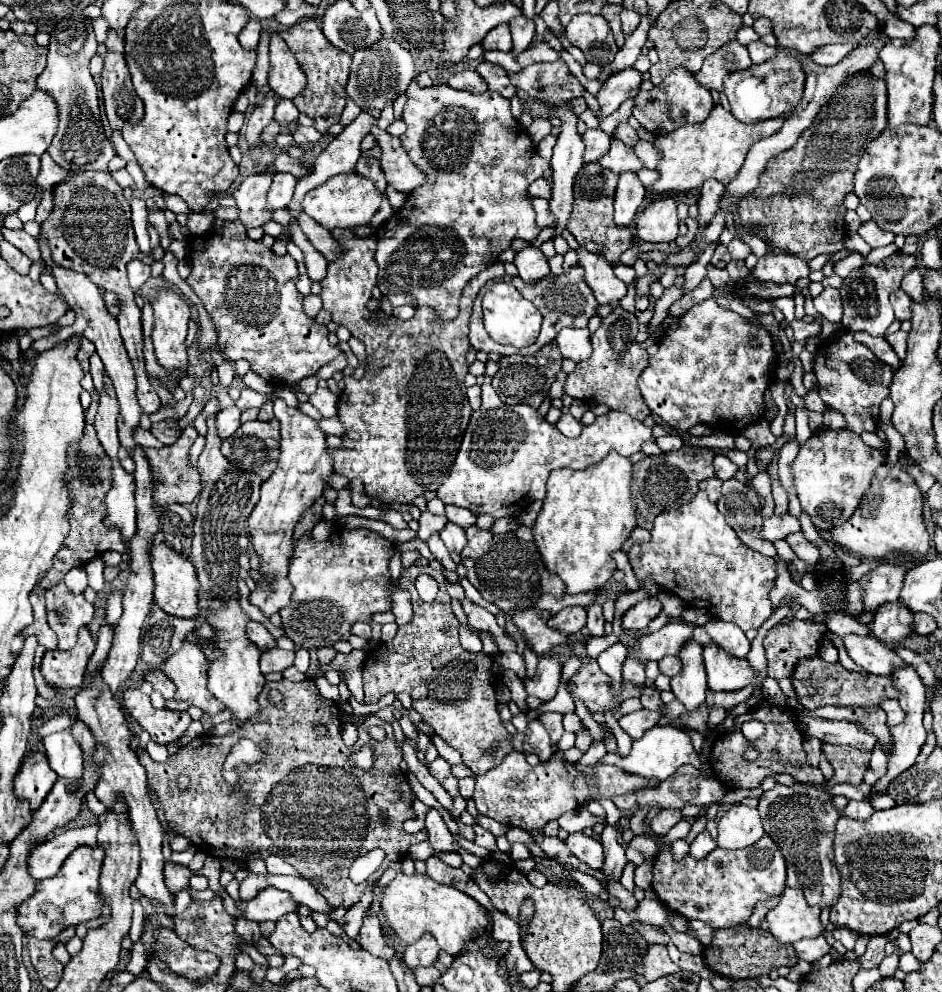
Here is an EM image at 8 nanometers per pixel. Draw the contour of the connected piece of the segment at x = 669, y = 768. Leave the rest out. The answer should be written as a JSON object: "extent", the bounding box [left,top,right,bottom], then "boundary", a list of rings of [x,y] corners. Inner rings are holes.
{"extent":[607,725,707,781],"boundary":[[[655,725],[651,727],[649,731],[645,731],[645,735],[637,741],[633,741],[633,749],[631,749],[631,755],[629,757],[619,757],[619,755],[613,755],[609,753],[607,755],[607,763],[615,765],[615,767],[621,767],[629,773],[635,773],[635,775],[641,775],[641,777],[657,777],[659,781],[665,781],[667,777],[671,777],[683,763],[689,763],[697,769],[705,769],[707,765],[699,759],[699,755],[695,753],[693,745],[691,745],[691,737],[687,731],[683,729],[677,729],[673,725]]]}

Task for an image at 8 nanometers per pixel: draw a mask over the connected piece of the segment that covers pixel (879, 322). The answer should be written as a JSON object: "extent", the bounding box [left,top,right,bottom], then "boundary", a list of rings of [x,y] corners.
{"extent":[841,253,919,335],"boundary":[[[895,253],[887,259],[883,259],[881,265],[867,265],[857,271],[851,271],[841,285],[841,297],[843,297],[843,327],[847,331],[867,331],[871,335],[885,335],[887,327],[893,323],[893,307],[889,303],[889,295],[901,287],[903,277],[919,267],[917,255],[903,255]]]}

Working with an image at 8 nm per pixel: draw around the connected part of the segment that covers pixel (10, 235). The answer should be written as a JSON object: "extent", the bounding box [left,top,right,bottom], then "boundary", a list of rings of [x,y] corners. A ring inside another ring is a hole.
{"extent":[3,227,41,263],"boundary":[[[3,227],[3,235],[9,243],[13,243],[19,251],[23,251],[33,263],[41,261],[41,251],[39,251],[39,245],[37,245],[37,239],[27,235],[23,229],[5,229]]]}

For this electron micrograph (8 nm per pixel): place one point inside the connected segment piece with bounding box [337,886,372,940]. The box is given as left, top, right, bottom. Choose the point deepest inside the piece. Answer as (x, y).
(351, 923)

